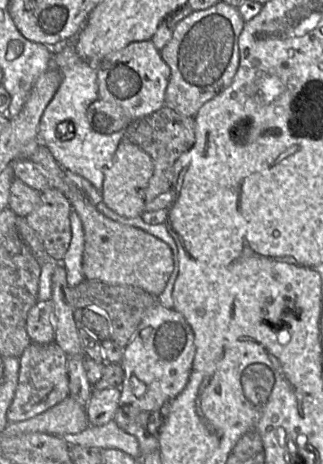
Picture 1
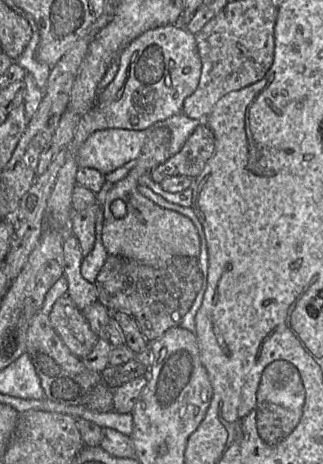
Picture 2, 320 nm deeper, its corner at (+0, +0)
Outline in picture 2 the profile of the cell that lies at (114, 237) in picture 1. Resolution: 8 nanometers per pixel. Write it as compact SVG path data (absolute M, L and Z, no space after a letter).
M149 127L151 133L147 137L140 156L136 159L136 165L128 175L113 184L107 192L101 205L103 211L102 243L108 255L118 255L153 268L163 268L178 256L199 257L201 240L197 228L186 216L173 210L165 209L143 196L138 190L138 179L141 175L149 173L153 168L168 160L172 155L169 153L168 145L171 132L167 127Z

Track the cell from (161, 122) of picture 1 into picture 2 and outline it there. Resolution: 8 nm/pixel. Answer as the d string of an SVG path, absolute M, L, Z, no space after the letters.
M201 122L186 140L181 150L162 164L153 168L149 175L157 183L171 176L183 175L194 179L211 158L215 138L205 122Z

